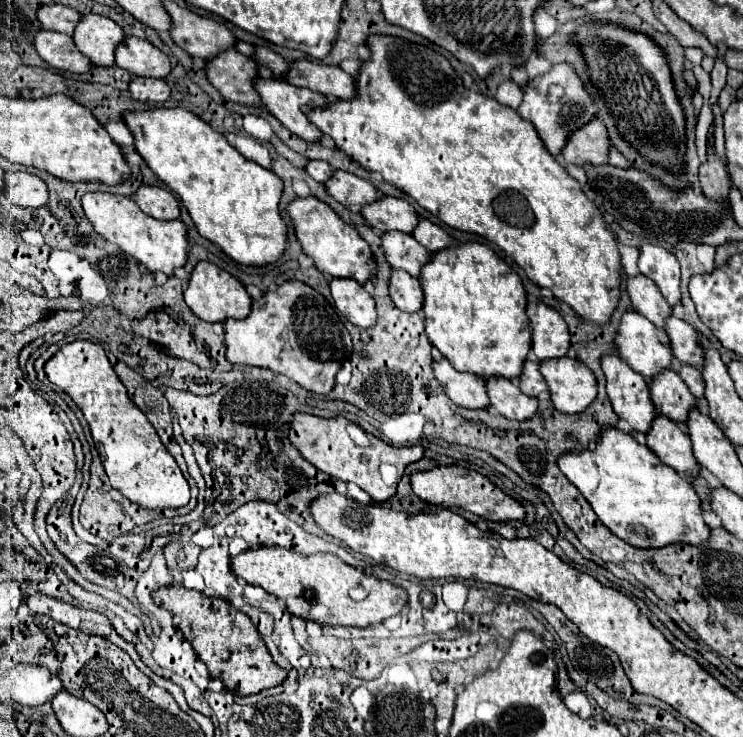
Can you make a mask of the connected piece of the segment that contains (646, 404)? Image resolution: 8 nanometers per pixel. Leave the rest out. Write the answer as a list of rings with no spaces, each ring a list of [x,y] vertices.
[[[603,355],[601,369],[607,379],[607,395],[619,419],[625,419],[635,431],[647,433],[655,417],[649,387],[619,355]]]

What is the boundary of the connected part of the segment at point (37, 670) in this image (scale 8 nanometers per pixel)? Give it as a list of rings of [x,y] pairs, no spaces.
[[[15,665],[9,671],[11,697],[15,703],[25,707],[39,707],[55,697],[63,689],[61,681],[51,675],[45,667],[37,665]]]

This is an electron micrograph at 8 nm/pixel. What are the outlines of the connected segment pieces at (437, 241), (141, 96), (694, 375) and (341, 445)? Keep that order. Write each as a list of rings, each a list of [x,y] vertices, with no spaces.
[[[419,219],[417,229],[413,229],[411,235],[413,235],[429,253],[435,253],[435,251],[439,251],[439,249],[445,249],[445,247],[449,247],[449,245],[453,243],[451,237],[449,237],[439,225],[435,225],[435,223],[427,221],[427,219]]]
[[[131,77],[129,93],[133,99],[147,103],[163,103],[165,99],[169,99],[167,83],[153,77]]]
[[[681,365],[681,369],[679,369],[679,377],[685,381],[685,385],[689,387],[689,391],[691,391],[695,397],[703,397],[705,383],[703,383],[701,371],[699,371],[697,367],[691,367],[691,365]]]
[[[295,413],[295,417],[291,419],[291,431],[289,431],[291,445],[295,445],[295,449],[299,449],[303,459],[307,459],[311,465],[321,469],[323,473],[331,475],[333,479],[353,481],[365,493],[369,493],[373,501],[383,503],[395,495],[397,481],[401,479],[405,467],[423,457],[423,447],[413,445],[413,447],[397,449],[393,445],[385,445],[381,439],[373,435],[367,435],[369,445],[361,447],[349,435],[347,425],[349,421],[345,417],[321,419],[321,417],[313,417],[307,413]]]

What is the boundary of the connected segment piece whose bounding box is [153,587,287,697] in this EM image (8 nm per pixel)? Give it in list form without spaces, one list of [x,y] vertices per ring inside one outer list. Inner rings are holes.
[[[161,587],[153,593],[153,601],[155,605],[167,609],[171,615],[181,617],[179,629],[183,631],[183,637],[193,645],[197,657],[207,665],[209,675],[219,679],[233,695],[255,695],[285,681],[287,671],[273,663],[251,619],[237,611],[229,601],[207,597],[185,587]]]

